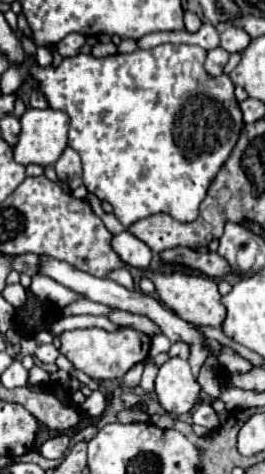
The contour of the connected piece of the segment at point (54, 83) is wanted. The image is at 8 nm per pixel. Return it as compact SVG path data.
M160 44L150 50L138 48L132 54L114 54L106 58L94 58L92 54L78 54L74 58L64 58L58 68L48 66L48 68L38 68L36 64L32 66L32 78L48 98L50 106L56 110L64 110L70 116L70 132L68 132L68 146L74 148L84 164L84 186L96 194L100 200L106 200L114 206L114 216L128 228L134 222L148 218L152 214L170 214L172 218L180 222L194 222L198 218L198 206L206 198L206 192L210 188L210 182L214 180L216 172L220 166L226 162L230 152L234 150L234 144L240 136L240 130L244 126L242 122L242 112L238 108L238 102L234 98L234 84L226 74L220 74L218 78L212 78L204 72L204 60L206 60L206 50L200 46L190 46L190 44Z

